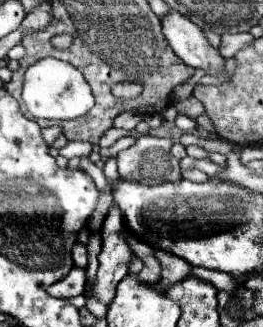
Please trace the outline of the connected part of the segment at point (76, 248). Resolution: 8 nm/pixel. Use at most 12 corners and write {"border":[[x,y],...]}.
{"border":[[73,245],[75,267],[87,265],[87,247]]}

